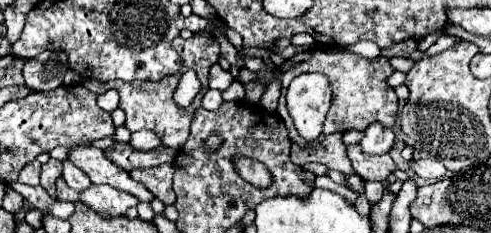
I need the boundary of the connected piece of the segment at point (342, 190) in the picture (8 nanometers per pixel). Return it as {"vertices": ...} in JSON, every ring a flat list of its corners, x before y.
{"vertices":[[317,176,314,182,315,188,322,188,326,190,330,190,332,192,335,192,344,198,346,198,349,202,354,204,354,202,358,198,358,193,357,192,352,192,349,188,346,188,345,186,336,184,330,178,327,176]]}

